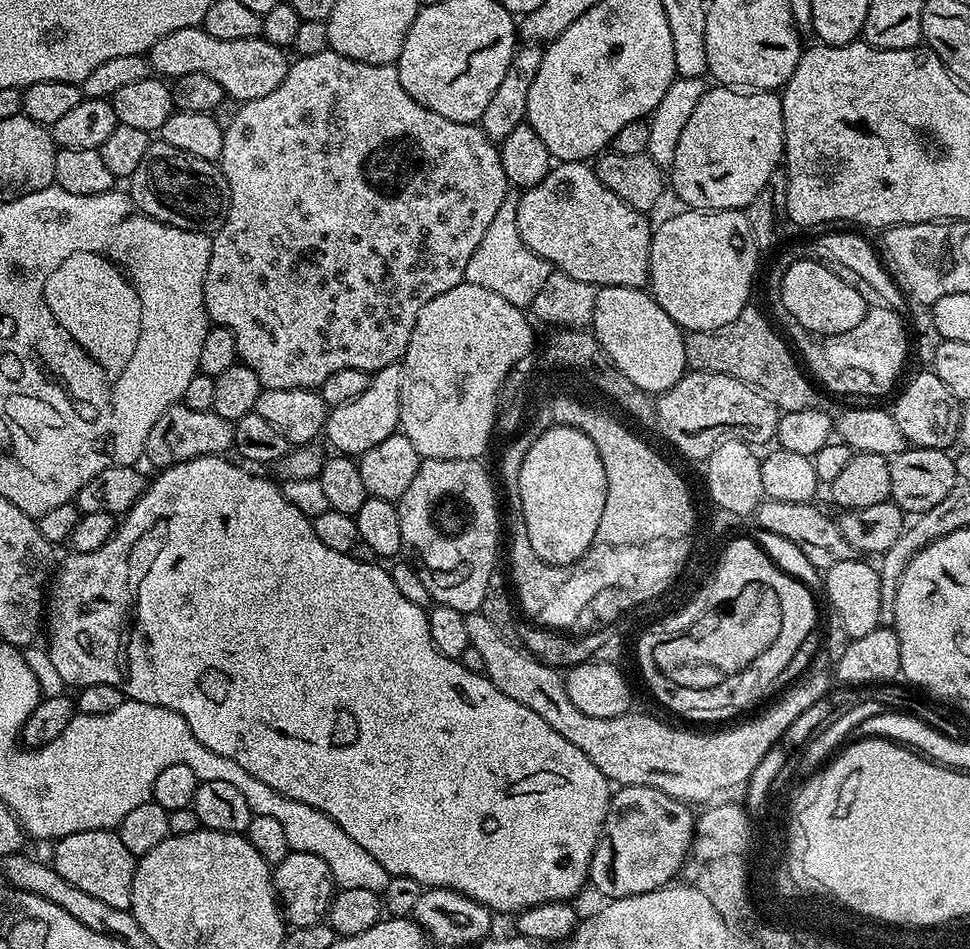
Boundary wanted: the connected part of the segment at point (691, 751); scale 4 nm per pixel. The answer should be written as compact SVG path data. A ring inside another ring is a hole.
M483 611L467 613L466 630L470 633L470 645L483 657L483 675L487 676L489 682L498 690L502 690L506 698L514 698L514 702L522 702L526 710L534 710L534 714L538 714L542 722L550 722L550 726L554 726L554 730L558 730L558 734L562 734L566 742L574 742L574 746L578 746L578 750L582 750L582 754L586 754L586 758L590 758L590 762L594 762L594 766L598 766L598 770L602 770L604 777L613 785L650 786L692 806L711 801L716 798L711 796L716 796L727 788L736 788L739 784L740 787L747 785L750 774L754 774L754 766L758 766L758 762L766 758L769 750L784 739L786 730L790 730L790 726L801 714L810 710L814 702L829 695L834 684L829 673L828 677L824 672L809 670L799 680L787 685L785 692L788 693L781 700L774 701L761 716L746 721L741 728L728 728L725 732L687 732L684 728L671 728L652 716L643 716L642 713L636 712L637 710L629 710L618 718L590 718L590 714L582 714L582 710L578 710L578 706L570 702L570 694L566 694L564 676L557 669L546 666L523 648L507 640L498 630L498 626L494 626L494 622L490 622L490 618L484 616Z

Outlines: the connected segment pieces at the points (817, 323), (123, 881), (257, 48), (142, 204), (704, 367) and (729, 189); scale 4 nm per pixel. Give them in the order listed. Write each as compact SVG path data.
M804 259L789 266L782 278L781 298L782 302L786 302L786 310L790 310L790 314L794 314L794 318L798 318L802 326L806 326L806 330L819 337L854 330L854 326L862 322L869 310L869 306L858 294L857 285L847 284L839 274L841 275L835 267L827 263Z
M86 830L78 834L63 836L55 841L50 863L70 886L78 886L78 890L86 890L93 898L99 898L109 906L118 906L118 910L129 910L132 907L132 887L134 886L134 870L137 857L122 846L119 835L109 830Z
M197 26L186 30L174 30L174 34L166 34L158 38L150 49L150 68L160 78L175 78L182 74L206 74L209 78L214 78L218 86L222 86L225 94L236 101L243 102L254 98L266 98L270 90L278 90L282 78L286 78L290 63L289 57L284 56L287 56L285 49L274 46L263 38L222 42L222 38L213 38L211 34L206 34L203 26Z
M152 142L142 162L138 162L138 170L130 177L130 184L133 204L151 220L209 234L216 233L226 222L228 183L213 161L194 158L194 154L174 150L174 146L163 142Z
M749 306L742 310L742 314L738 314L738 318L734 318L734 322L726 322L726 326L718 326L718 330L687 333L684 345L688 368L694 372L726 374L751 384L768 396L781 413L817 407L817 385L798 363L789 341L779 331L776 333L772 329L773 321L765 316L755 306Z
M712 86L705 91L703 98L694 106L694 114L686 122L682 134L678 137L678 146L674 150L674 162L670 169L670 188L676 191L676 196L681 200L681 205L692 210L744 210L754 198L758 198L758 190L766 186L770 174L781 167L784 158L784 119L782 118L782 102L779 95L772 90L737 90L732 86Z

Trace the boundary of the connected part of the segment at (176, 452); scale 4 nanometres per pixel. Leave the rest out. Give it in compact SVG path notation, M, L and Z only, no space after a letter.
M184 403L172 404L154 422L146 438L143 459L153 464L153 469L169 468L178 462L190 462L203 456L218 456L227 453L234 442L233 421L219 416L217 412L190 410Z

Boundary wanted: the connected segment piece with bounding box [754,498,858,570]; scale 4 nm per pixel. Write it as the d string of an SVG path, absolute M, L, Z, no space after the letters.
M765 498L756 507L755 527L761 532L778 534L778 538L786 538L786 542L794 542L794 546L798 546L798 550L810 558L813 566L821 570L827 570L843 560L857 559L858 553L850 542L846 542L839 523L833 517L831 520L826 513L819 512L816 506L812 502L778 502Z

